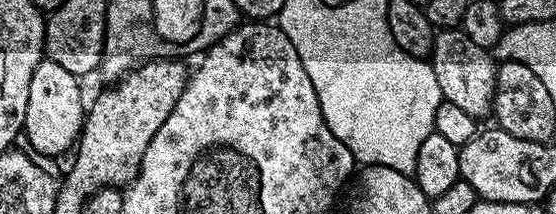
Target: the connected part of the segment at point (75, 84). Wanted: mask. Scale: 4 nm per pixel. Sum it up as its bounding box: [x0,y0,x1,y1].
[22,57,86,156]

